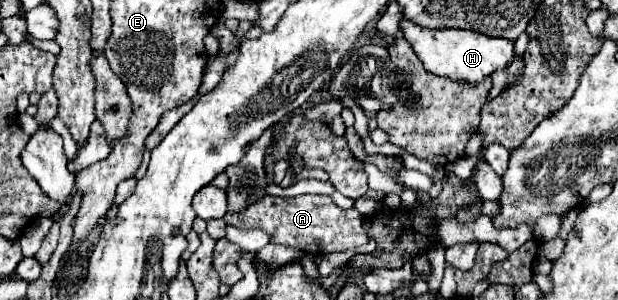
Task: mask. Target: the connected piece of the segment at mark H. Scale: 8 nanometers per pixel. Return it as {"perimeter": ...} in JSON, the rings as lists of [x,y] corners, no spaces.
{"perimeter":[[[401,21],[401,31],[415,49],[417,57],[425,65],[427,71],[433,71],[437,75],[447,75],[451,79],[463,79],[469,83],[479,83],[481,79],[489,77],[493,71],[507,69],[509,63],[515,59],[515,41],[503,39],[503,37],[487,37],[477,31],[465,31],[465,29],[441,29],[431,31],[423,27],[415,27],[413,23]]]}

